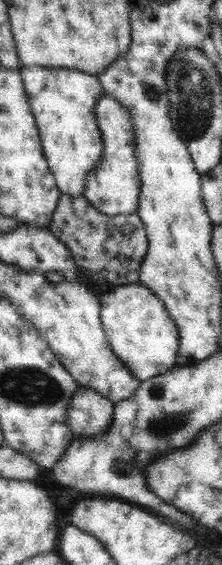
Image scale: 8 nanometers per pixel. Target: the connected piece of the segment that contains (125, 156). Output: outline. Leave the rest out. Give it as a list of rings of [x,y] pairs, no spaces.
[[[102,95],[95,105],[97,128],[103,139],[103,154],[98,166],[86,178],[83,196],[103,214],[133,214],[138,209],[141,188],[135,152],[135,129],[129,111],[114,98]]]

